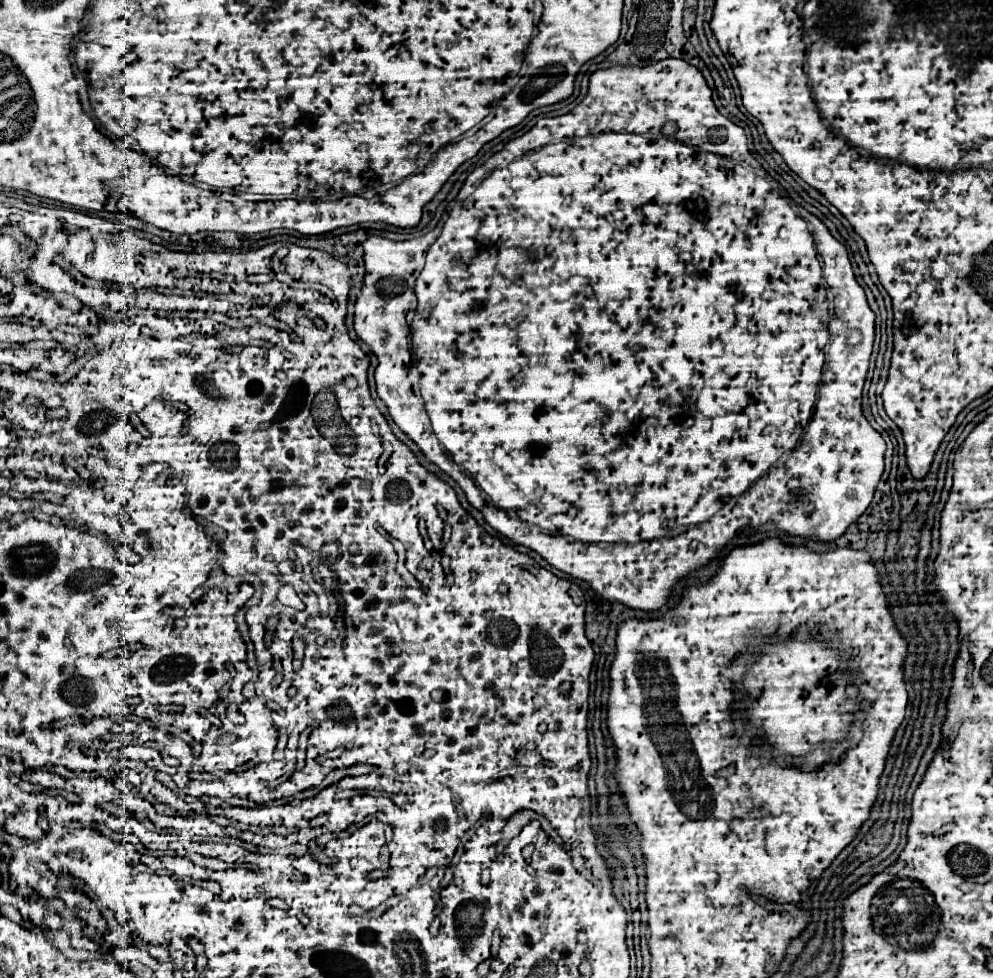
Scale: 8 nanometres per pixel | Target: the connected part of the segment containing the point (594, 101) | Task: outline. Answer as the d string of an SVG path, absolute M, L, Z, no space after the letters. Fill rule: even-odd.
M665 58L643 68L613 66L591 74L589 92L573 112L537 120L527 134L511 140L501 152L475 168L469 176L485 176L483 182L469 198L453 206L439 238L439 230L435 230L405 242L393 242L381 236L369 236L363 242L367 274L355 304L355 332L377 356L377 394L387 404L393 422L421 448L429 462L437 464L461 486L469 504L485 516L491 528L515 544L535 550L553 568L589 582L599 596L643 612L659 610L679 578L703 568L743 528L759 532L783 530L823 542L839 538L867 510L883 474L885 440L861 412L861 390L875 338L875 314L855 280L848 253L841 244L831 252L819 252L823 256L821 272L807 222L791 210L787 200L765 178L757 176L745 164L737 164L737 160L725 160L725 156L743 158L745 164L755 162L747 148L745 130L715 108L711 88L695 66L679 58ZM669 120L677 124L675 138L661 136L661 126ZM827 284L831 292L837 292L837 300L827 302ZM415 300L421 312L413 316L411 324L412 360L407 314Z

